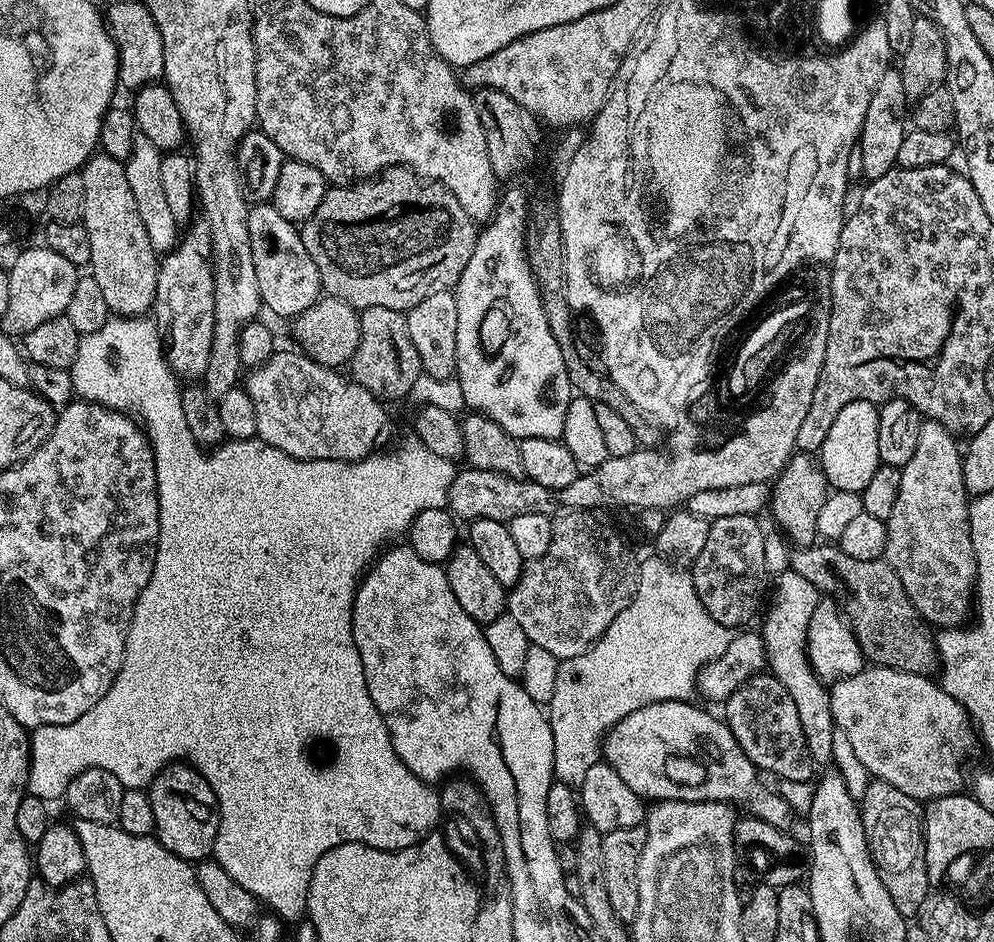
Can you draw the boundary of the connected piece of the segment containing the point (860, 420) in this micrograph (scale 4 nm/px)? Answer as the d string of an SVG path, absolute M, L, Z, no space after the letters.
M859 400L850 402L850 406L842 406L838 418L834 418L834 426L830 426L830 434L826 434L826 442L822 442L818 453L820 470L835 491L852 491L859 493L870 483L874 470L880 468L878 454L878 414L877 405Z

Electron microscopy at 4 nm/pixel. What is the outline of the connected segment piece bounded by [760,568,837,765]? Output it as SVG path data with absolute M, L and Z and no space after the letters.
M789 568L775 577L773 581L768 603L763 613L765 616L762 626L760 626L760 633L763 638L769 673L776 676L782 682L782 686L789 690L790 698L793 699L794 706L797 707L802 734L805 735L813 761L817 765L829 765L832 761L834 732L837 727L833 711L830 710L829 689L814 674L807 654L810 619L820 599L822 599L822 594L814 584Z

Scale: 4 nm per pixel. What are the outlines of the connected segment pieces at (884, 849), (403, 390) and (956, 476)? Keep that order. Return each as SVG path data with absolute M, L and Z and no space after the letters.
M875 778L869 779L858 803L873 866L877 868L882 885L886 886L899 914L905 918L915 917L922 902L930 894L921 805L914 798L910 798L910 794L902 794L898 786L890 786L890 782Z
M370 306L359 309L360 314L360 337L358 338L358 350L354 350L350 361L351 379L361 384L370 394L374 394L381 402L388 400L400 400L411 393L414 382L422 374L418 350L414 350L414 342L410 342L410 330L408 329L407 315L398 310L389 310L387 306Z
M925 419L921 423L918 430L918 446L914 449L914 458L910 458L910 462L906 462L906 466L900 469L902 486L898 486L898 502L894 502L894 514L890 514L890 518L886 522L888 537L886 538L886 550L883 555L883 559L887 560L891 568L898 574L898 578L902 578L902 586L906 586L906 594L918 610L920 617L927 620L929 625L937 626L936 624L940 624L941 629L963 625L969 619L974 608L974 589L976 586L976 559L974 558L974 546L970 538L970 522L968 521L970 497L964 488L964 479L962 478L962 466L964 465L962 448L961 445L956 445L956 440L957 437L948 429L942 427L937 420Z

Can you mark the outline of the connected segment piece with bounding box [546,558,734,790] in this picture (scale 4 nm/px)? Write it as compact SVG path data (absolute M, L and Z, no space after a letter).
M667 558L655 559L643 561L640 564L640 577L636 583L636 593L631 602L626 606L626 610L622 610L622 614L618 614L618 618L614 618L614 622L610 622L610 626L606 626L606 630L585 652L578 654L572 660L559 661L554 696L546 705L548 725L554 734L554 770L552 774L559 783L570 786L573 790L579 789L582 778L586 778L586 770L590 770L590 766L601 763L602 741L615 724L622 722L622 718L626 718L626 714L634 714L634 710L642 710L642 706L650 706L654 702L666 702L667 700L691 701L698 692L696 686L698 674L709 662L718 659L726 650L726 646L730 646L732 641L733 629L722 626L722 622L714 622L714 618L710 618L706 606L702 606L702 598L698 598L698 594L694 590L691 571L677 566Z

